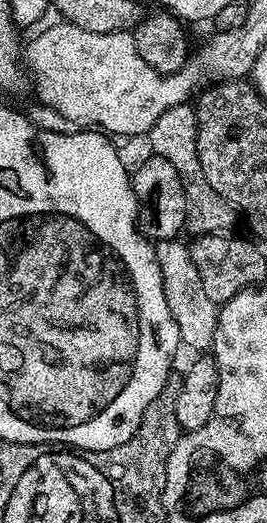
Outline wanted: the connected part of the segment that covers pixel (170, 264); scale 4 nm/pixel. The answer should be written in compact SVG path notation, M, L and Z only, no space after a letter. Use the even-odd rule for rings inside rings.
M158 240L154 244L156 260L159 261L160 277L163 279L163 297L167 297L167 309L171 309L171 317L179 329L182 344L193 353L205 353L210 350L215 341L217 328L217 312L219 305L207 297L203 290L203 281L200 280L199 271L188 246L182 240Z

